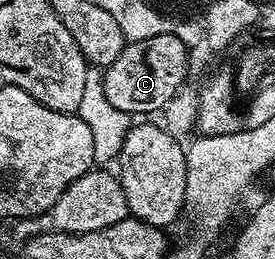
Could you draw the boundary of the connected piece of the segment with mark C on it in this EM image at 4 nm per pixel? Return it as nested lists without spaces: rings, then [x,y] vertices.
[[[176,33],[150,35],[150,39],[128,41],[122,55],[103,70],[102,80],[106,99],[118,111],[129,115],[136,113],[159,114],[174,95],[185,88],[188,77],[188,45]]]

